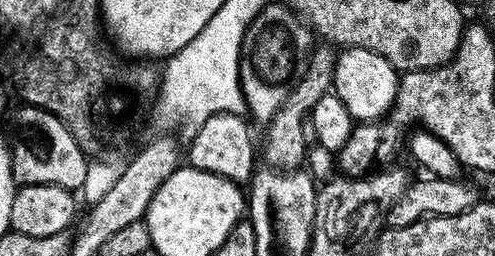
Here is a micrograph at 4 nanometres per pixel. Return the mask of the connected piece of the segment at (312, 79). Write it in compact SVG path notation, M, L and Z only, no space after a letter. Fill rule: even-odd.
M320 44L313 49L307 70L300 75L298 81L284 95L283 102L275 107L272 123L264 134L264 158L272 165L272 168L300 168L305 164L304 149L308 142L304 139L306 119L314 104L323 94L333 89L332 77L336 71L337 51L331 45ZM333 50L333 51L332 51ZM304 126L304 130L303 130Z

